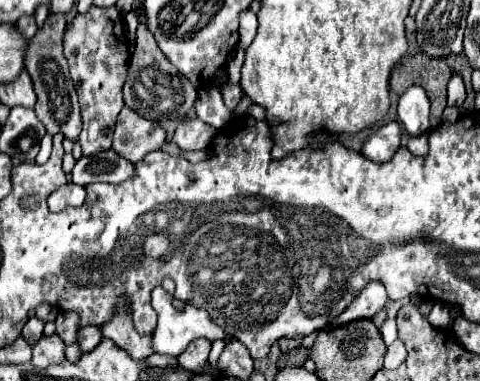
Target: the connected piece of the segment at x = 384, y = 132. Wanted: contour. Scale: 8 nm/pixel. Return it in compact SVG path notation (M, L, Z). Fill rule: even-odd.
M387 123L373 133L365 145L363 145L363 155L375 163L385 163L389 161L395 151L401 147L401 125L399 123Z

